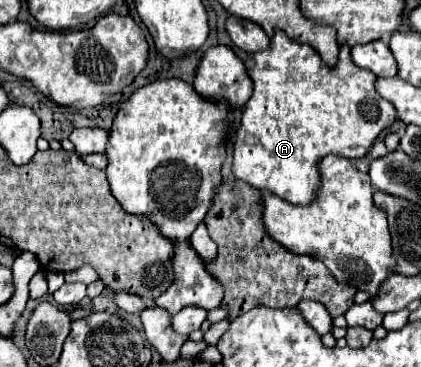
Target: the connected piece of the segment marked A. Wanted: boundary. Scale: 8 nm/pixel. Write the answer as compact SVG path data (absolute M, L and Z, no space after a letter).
M277 31L271 39L271 47L255 53L253 59L255 67L249 69L253 79L253 95L245 105L241 125L233 137L231 165L233 177L249 183L251 187L279 195L281 199L295 205L309 205L315 201L321 187L319 163L325 155L333 153L345 159L363 157L371 149L377 135L397 121L395 107L375 89L377 77L353 63L349 47L339 49L337 67L331 69L323 63L313 47L299 45L283 31Z

